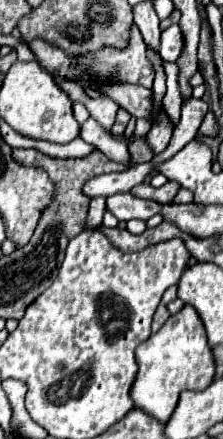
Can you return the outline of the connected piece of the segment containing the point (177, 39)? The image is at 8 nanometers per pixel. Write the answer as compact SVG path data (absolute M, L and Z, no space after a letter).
M172 24L170 28L166 28L162 32L162 38L160 38L160 56L166 62L178 62L182 50L184 50L182 30L180 30L178 24Z

